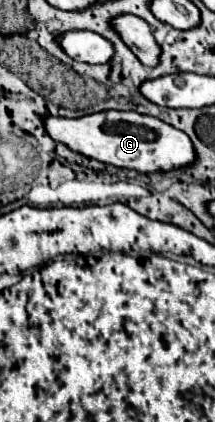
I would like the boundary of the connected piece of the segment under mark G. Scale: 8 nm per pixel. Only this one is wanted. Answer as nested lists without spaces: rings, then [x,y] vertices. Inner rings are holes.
[[[103,111],[79,119],[47,117],[45,129],[51,135],[51,139],[67,145],[75,153],[97,159],[101,163],[109,163],[121,169],[133,169],[147,175],[157,171],[181,169],[193,165],[195,161],[195,147],[183,131],[151,115],[141,115],[137,111]]]

